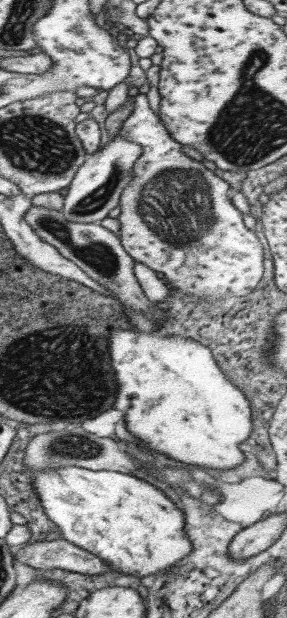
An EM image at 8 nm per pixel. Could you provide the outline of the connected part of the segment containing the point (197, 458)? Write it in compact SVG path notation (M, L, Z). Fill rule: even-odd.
M155 326L157 332L148 334L135 328L128 330L129 327L126 327L108 339L112 371L116 373L118 381L118 395L113 408L124 414L126 431L150 449L156 449L166 457L172 457L186 465L192 463L210 469L230 469L242 463L244 457L238 451L238 443L250 437L252 431L250 409L244 394L226 381L206 347L190 339L164 335L161 328L162 326Z

